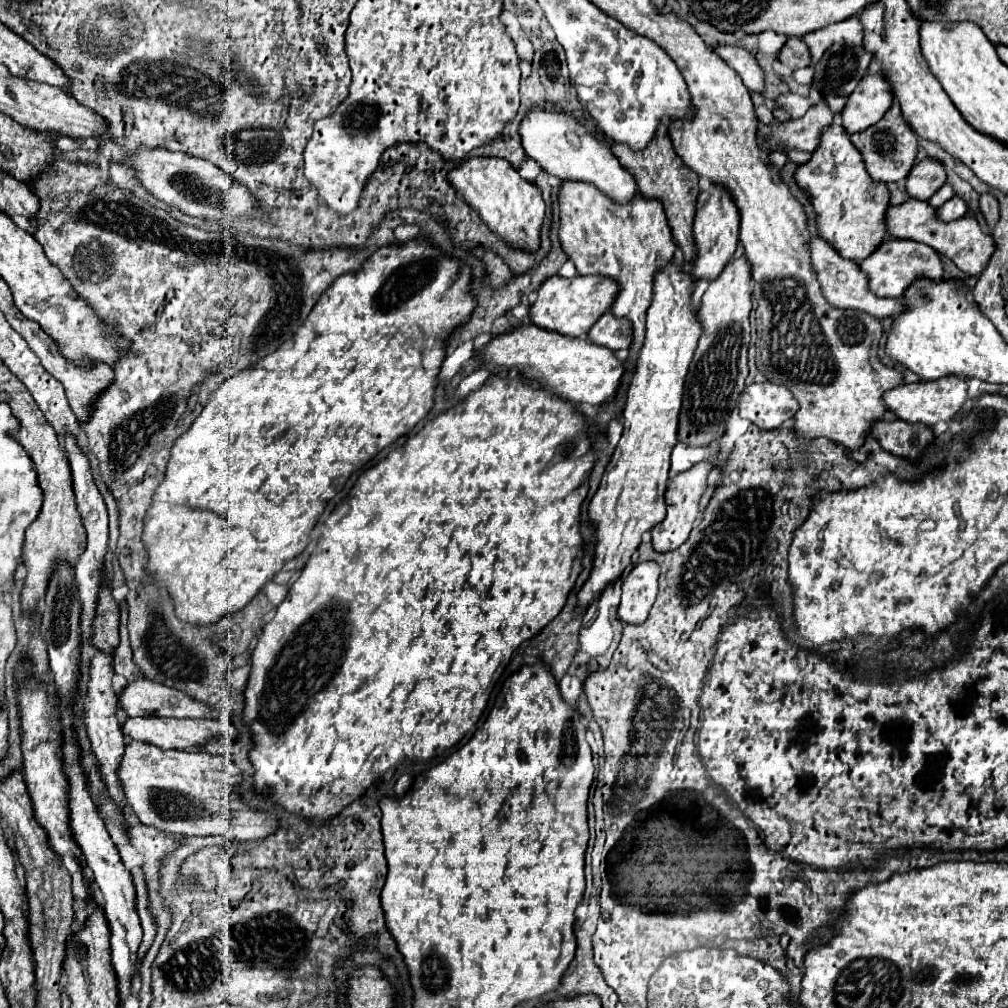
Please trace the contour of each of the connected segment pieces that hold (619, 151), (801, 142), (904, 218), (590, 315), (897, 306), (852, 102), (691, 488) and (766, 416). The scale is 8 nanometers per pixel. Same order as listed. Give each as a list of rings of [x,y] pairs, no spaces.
[[[666,126],[658,128],[654,142],[648,148],[644,148],[642,152],[634,152],[624,144],[612,144],[612,152],[622,162],[622,166],[626,166],[634,174],[640,194],[646,198],[654,198],[654,200],[662,202],[678,248],[684,252],[686,260],[692,262],[692,258],[696,254],[696,248],[692,242],[692,220],[694,220],[694,212],[696,212],[698,176],[690,168],[686,168],[686,164],[682,164],[682,158],[676,156],[672,142],[668,138]]]
[[[826,102],[810,106],[810,110],[798,120],[772,120],[770,124],[762,124],[758,120],[758,146],[768,152],[786,154],[788,148],[794,148],[812,154],[818,144],[818,134],[824,132],[832,120],[834,114]]]
[[[910,198],[898,206],[890,204],[886,208],[886,232],[890,238],[892,236],[910,238],[910,240],[918,240],[918,242],[932,246],[934,250],[938,250],[938,252],[946,254],[950,260],[954,260],[954,264],[968,276],[980,276],[980,272],[984,270],[984,266],[994,250],[992,236],[984,234],[974,218],[962,216],[950,224],[944,224],[934,218],[934,208],[928,202],[914,200],[914,198]]]
[[[550,276],[550,280],[542,282],[542,288],[538,288],[538,298],[530,306],[530,320],[532,324],[560,332],[570,338],[584,338],[592,324],[606,312],[616,298],[618,286],[614,280],[604,276],[574,276],[574,278],[560,278]]]
[[[812,238],[810,244],[810,258],[812,258],[812,268],[818,278],[818,284],[822,288],[822,294],[830,304],[836,308],[852,308],[852,310],[862,310],[874,318],[888,318],[888,316],[898,316],[904,310],[904,302],[900,298],[880,298],[868,290],[868,280],[866,276],[858,270],[858,264],[846,258],[840,258],[838,252],[826,244],[822,238]]]
[[[882,72],[860,80],[858,88],[848,96],[844,110],[840,112],[842,126],[848,134],[862,132],[874,126],[892,104],[892,92]]]
[[[704,460],[702,464],[694,464],[694,468],[670,478],[666,488],[666,518],[652,528],[652,546],[658,552],[668,552],[682,546],[688,534],[694,528],[694,522],[702,516],[702,500],[708,494],[708,476],[714,470],[712,462]]]
[[[770,382],[750,384],[746,394],[748,398],[740,402],[740,416],[762,430],[780,428],[782,422],[790,420],[798,410],[798,402],[784,386]]]

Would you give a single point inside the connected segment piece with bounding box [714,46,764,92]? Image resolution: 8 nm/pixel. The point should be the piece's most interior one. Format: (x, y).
(743, 62)

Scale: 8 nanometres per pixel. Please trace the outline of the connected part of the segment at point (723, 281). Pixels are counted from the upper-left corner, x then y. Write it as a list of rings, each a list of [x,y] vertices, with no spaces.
[[[746,258],[732,260],[718,280],[712,280],[708,290],[702,296],[702,306],[698,310],[698,320],[704,326],[704,332],[700,336],[698,348],[694,352],[690,372],[686,376],[684,384],[684,398],[682,398],[682,410],[680,410],[680,422],[678,422],[678,442],[690,444],[692,448],[708,446],[710,442],[718,440],[726,430],[726,420],[730,418],[730,412],[738,404],[738,396],[744,390],[744,380],[748,376],[748,344],[750,344],[750,310],[752,310],[752,298],[750,298],[750,264]]]

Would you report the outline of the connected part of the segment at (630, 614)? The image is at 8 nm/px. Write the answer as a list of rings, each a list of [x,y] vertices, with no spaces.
[[[638,562],[622,582],[622,600],[618,618],[628,624],[642,624],[654,604],[658,592],[658,564]]]

